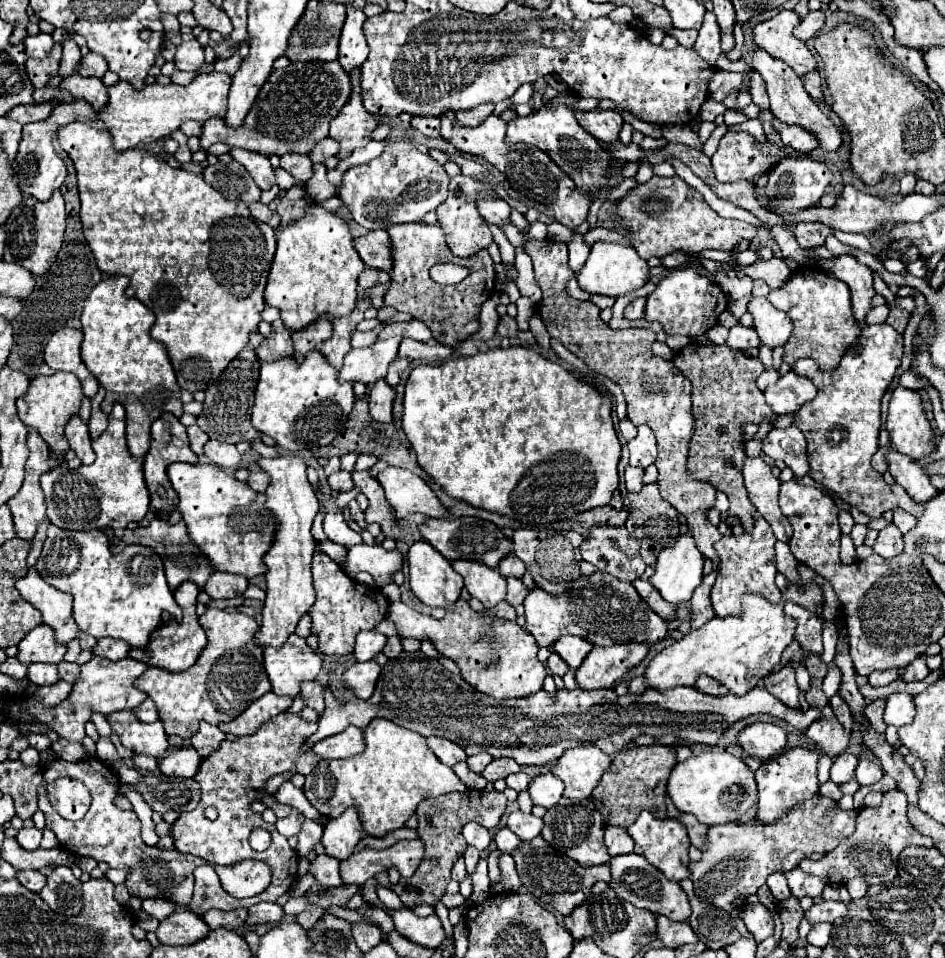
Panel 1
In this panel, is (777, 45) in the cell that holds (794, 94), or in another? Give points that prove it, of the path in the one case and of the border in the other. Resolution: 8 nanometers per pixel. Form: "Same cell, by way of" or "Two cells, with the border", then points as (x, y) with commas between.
Two cells, with the border (756, 48), (766, 51), (775, 59), (788, 63), (793, 68), (793, 71), (802, 78)

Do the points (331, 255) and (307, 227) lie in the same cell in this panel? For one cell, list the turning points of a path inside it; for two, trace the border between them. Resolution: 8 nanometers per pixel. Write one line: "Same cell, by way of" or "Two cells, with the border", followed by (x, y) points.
Same cell, by way of (319, 242)

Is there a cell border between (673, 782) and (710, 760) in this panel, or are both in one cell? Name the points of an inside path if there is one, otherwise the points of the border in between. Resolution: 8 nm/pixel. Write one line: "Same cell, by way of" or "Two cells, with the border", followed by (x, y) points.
Same cell, by way of (696, 781)

